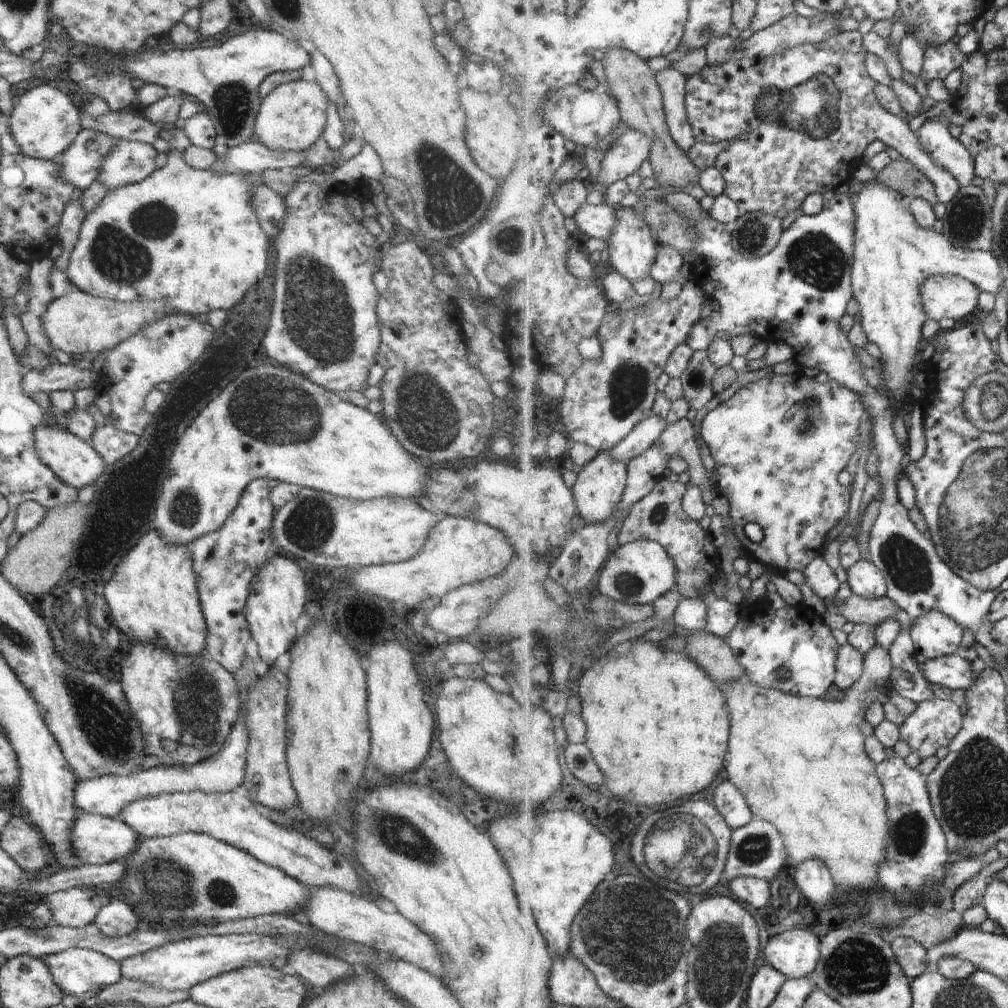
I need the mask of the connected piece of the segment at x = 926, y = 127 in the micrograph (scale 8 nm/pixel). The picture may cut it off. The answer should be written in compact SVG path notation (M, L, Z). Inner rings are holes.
M934 118L925 121L918 130L923 148L927 149L941 166L944 166L963 187L974 184L976 160L960 139L954 138L949 124Z

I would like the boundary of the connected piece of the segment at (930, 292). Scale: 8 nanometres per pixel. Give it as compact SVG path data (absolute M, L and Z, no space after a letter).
M946 274L929 277L921 292L928 317L940 321L970 316L980 306L982 290L967 278Z

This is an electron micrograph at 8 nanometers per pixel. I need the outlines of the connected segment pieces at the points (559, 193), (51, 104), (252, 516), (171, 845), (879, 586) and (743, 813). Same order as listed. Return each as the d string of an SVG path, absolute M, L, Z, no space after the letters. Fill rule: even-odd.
M585 177L554 188L555 200L567 218L575 218L581 212L590 194L590 182Z
M55 83L39 85L18 98L9 116L12 139L28 158L50 161L62 154L80 132L80 112L67 95L67 90Z
M256 479L250 482L220 530L202 534L185 545L192 559L200 608L208 630L205 651L232 675L241 668L246 644L251 638L248 622L244 618L250 582L269 557L281 552L272 536L276 509L270 502L268 481Z
M184 832L178 836L139 840L126 862L124 891L116 892L136 908L139 920L148 920L152 928L186 928L189 924L207 924L242 920L267 914L301 918L308 887L279 868L260 862L246 851L226 844L208 834Z
M862 560L849 570L849 582L853 594L868 599L886 597L889 592L887 576L870 560Z
M726 782L716 788L715 806L727 818L727 822L734 830L746 827L756 818L748 798L739 786L732 782Z

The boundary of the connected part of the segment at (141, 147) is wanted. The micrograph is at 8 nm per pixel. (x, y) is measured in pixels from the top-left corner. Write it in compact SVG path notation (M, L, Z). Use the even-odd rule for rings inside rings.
M120 139L102 160L97 180L108 191L140 182L157 169L154 160L158 154L151 144Z

